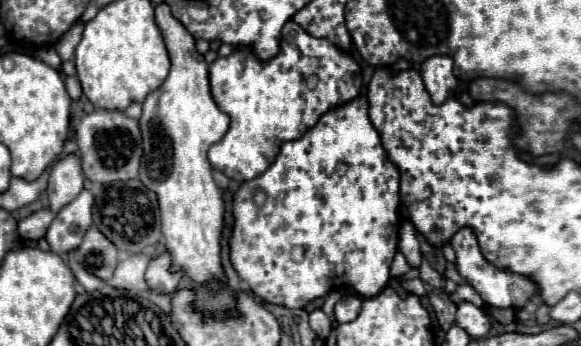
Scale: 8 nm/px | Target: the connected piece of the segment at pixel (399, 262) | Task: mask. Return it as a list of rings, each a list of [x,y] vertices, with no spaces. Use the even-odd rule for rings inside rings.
[[[398,251],[396,257],[394,257],[394,263],[392,263],[392,267],[390,267],[390,275],[392,275],[392,277],[402,277],[404,273],[408,273],[408,261],[406,261],[406,257]]]

